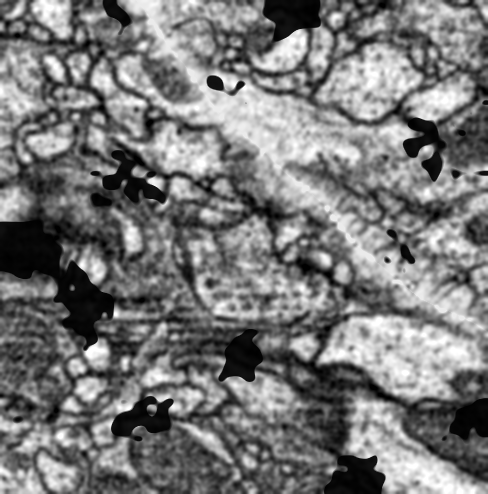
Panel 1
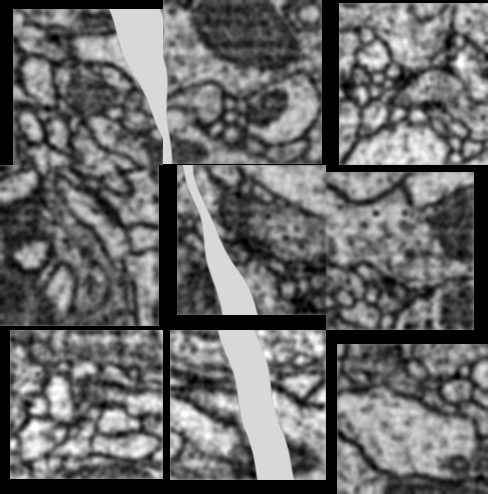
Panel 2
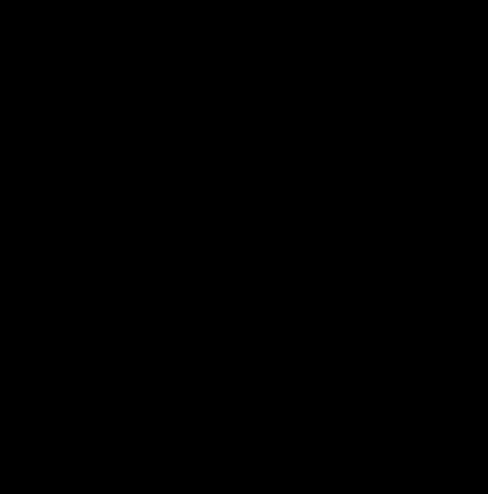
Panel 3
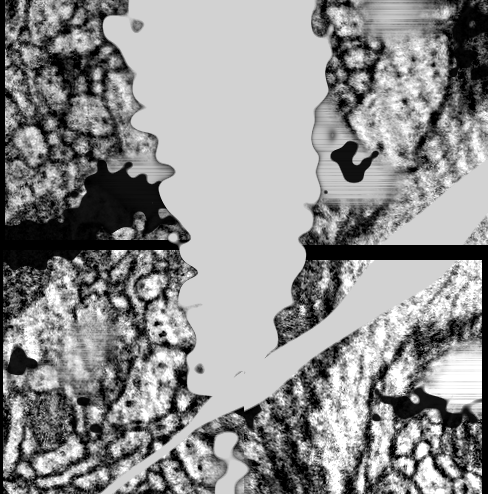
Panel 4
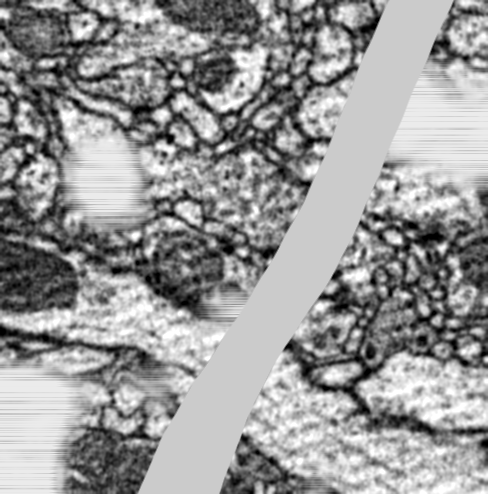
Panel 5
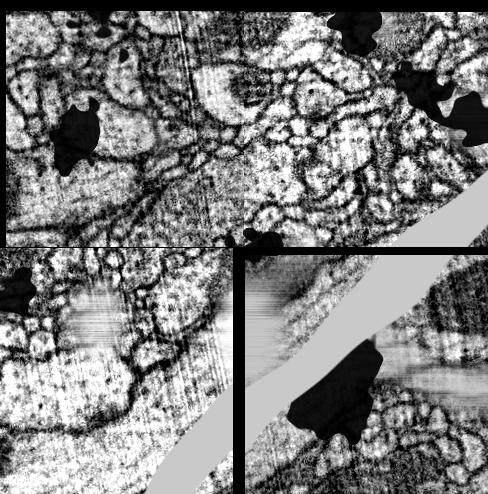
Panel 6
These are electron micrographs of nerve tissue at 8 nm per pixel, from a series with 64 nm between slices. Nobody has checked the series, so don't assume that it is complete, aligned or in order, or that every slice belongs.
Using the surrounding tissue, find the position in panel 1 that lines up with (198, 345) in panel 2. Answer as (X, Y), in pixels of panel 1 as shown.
(239, 298)

